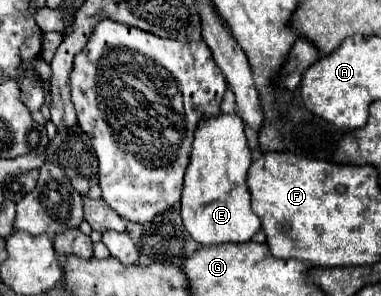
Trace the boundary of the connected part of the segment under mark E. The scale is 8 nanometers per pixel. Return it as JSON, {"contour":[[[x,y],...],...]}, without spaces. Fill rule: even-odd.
{"contour":[[[220,114],[216,118],[208,118],[196,130],[196,138],[192,144],[190,164],[184,178],[184,192],[182,192],[182,224],[188,234],[200,246],[216,246],[216,244],[242,244],[248,242],[260,230],[260,218],[254,214],[250,206],[250,190],[246,184],[248,168],[252,164],[252,152],[246,142],[242,118],[238,114]]]}

